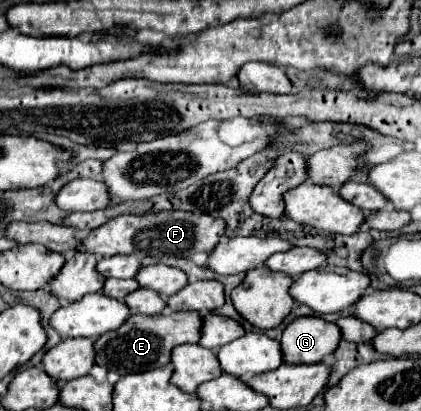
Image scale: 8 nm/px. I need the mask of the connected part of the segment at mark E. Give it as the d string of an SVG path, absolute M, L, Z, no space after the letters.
M172 311L160 315L130 315L128 321L110 333L104 333L96 343L96 363L106 367L108 371L116 371L120 375L148 371L170 363L170 353L174 347L182 343L198 343L202 335L202 315L196 311Z

